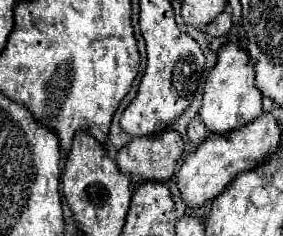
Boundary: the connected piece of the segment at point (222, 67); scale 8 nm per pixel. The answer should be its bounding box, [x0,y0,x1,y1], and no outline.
[200,42,264,134]

